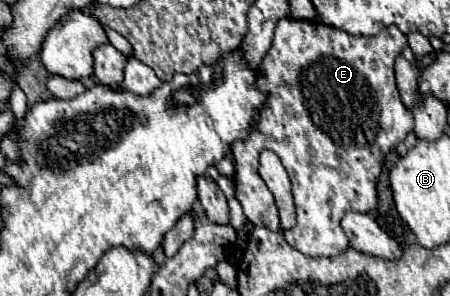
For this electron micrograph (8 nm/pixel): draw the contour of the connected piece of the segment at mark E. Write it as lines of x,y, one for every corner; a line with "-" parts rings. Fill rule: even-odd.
282,18
274,30
274,42
272,42
272,48
268,50
268,54
264,56
262,60
262,72
264,76
258,80
258,88
262,92
270,92
268,96
268,102
264,106
264,110
260,112
260,120
258,124
252,128
248,140
240,140
240,142
234,142
232,144
232,154
234,154
234,168
236,168
236,174
234,174
234,184
236,184
236,198
238,202
242,204
244,208
244,214
248,216
248,220
254,224
254,226
264,226
272,232
280,232
280,216
276,216
276,202
272,200
272,194
268,190
268,186
264,184
264,180
260,178
258,174
258,166
260,166
260,150
272,150
282,166
286,168
288,176
290,176
290,182
292,182
292,196
294,196
294,206
296,206
296,226
282,232
286,242
300,250
302,254
306,256
338,256
342,250
346,250
350,246
350,240
346,238
346,232
342,230
340,222
344,218
346,212
362,212
362,214
376,214
378,212
378,194
376,194
376,184
378,184
378,176
380,176
380,170
382,170
382,160
386,158
388,152
392,152
414,128
414,118
410,116
410,112
406,110
406,106
402,104
400,100
400,94
398,94
398,88
396,88
396,80
394,80
394,60
396,56
402,52
402,48
406,46
406,36
398,30
398,26
388,26
384,28
380,34
376,36
358,36
354,38
352,34
346,34
344,30
334,30
332,26
326,26
322,22
314,22
314,20
294,20
294,18

